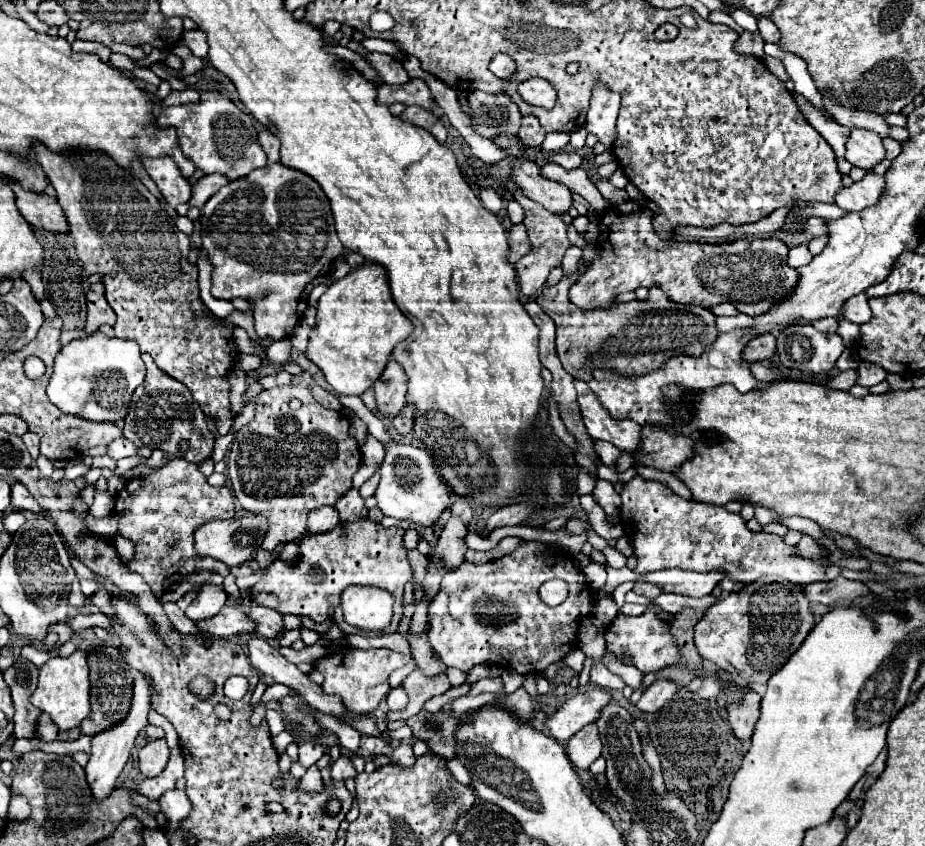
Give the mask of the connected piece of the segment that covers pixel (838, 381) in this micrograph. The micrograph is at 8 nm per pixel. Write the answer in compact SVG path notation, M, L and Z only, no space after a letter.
M848 369L848 371L840 371L826 385L832 387L832 389L844 389L844 391L848 391L854 385L854 381L856 381L856 371L854 369Z

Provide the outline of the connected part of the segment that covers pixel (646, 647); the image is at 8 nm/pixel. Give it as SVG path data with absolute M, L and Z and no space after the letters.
M648 609L644 615L638 615L638 617L628 617L624 613L618 613L616 619L604 629L604 639L606 639L606 653L616 655L620 663L624 663L626 657L630 655L630 665L644 675L658 673L682 661L680 647L674 635L670 633L670 623L660 619L654 609Z

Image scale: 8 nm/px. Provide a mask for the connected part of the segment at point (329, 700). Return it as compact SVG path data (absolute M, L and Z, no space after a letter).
M250 637L248 653L252 667L256 667L262 675L272 677L276 683L294 689L300 697L304 697L304 703L308 703L310 707L318 709L324 715L344 717L344 705L340 705L340 697L324 695L322 687L316 685L308 677L308 673L302 673L294 663L286 661L268 641L264 641L262 637Z

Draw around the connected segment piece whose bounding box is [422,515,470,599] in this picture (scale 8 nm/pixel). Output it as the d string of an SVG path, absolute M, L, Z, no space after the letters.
M450 517L446 527L442 529L442 535L438 539L438 545L432 549L432 553L428 555L428 575L422 581L422 589L428 595L428 599L432 599L438 591L440 591L440 581L442 575L448 569L456 569L458 565L462 565L464 561L464 553L466 553L466 535L470 533L470 525L464 523L460 517Z

